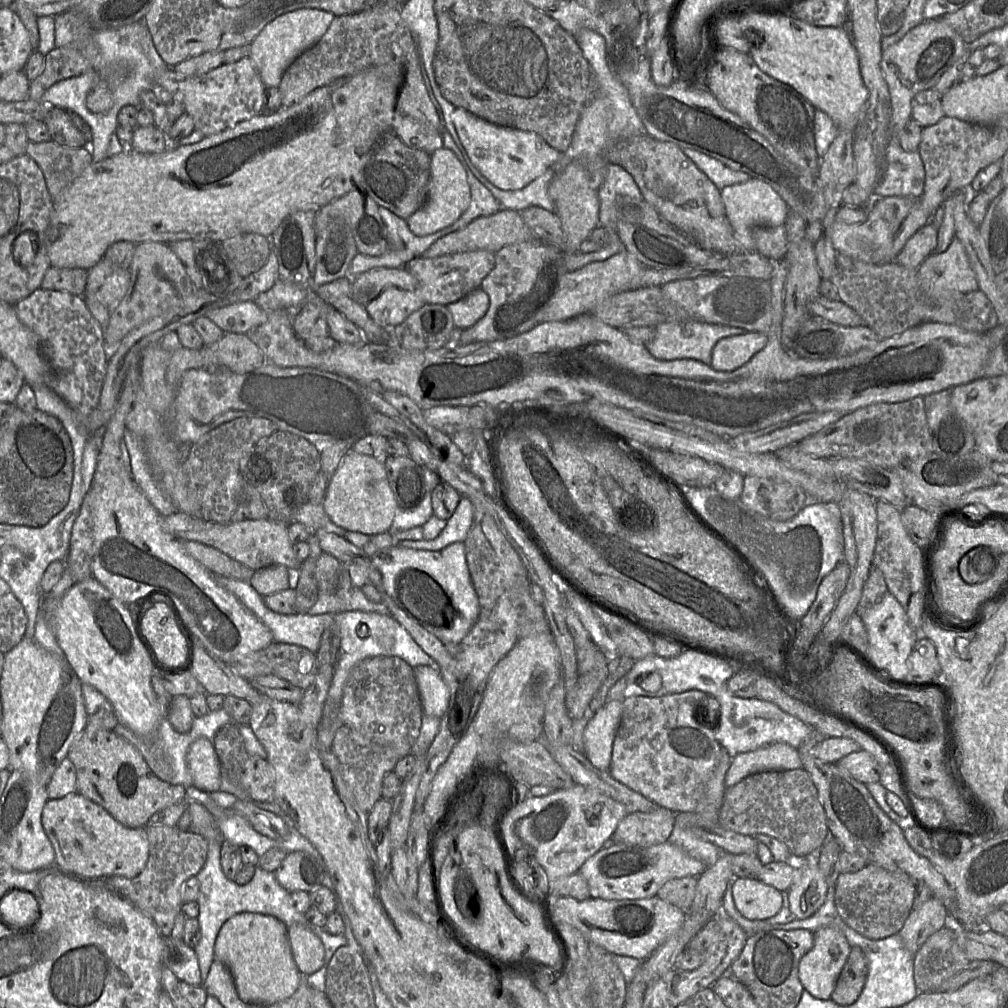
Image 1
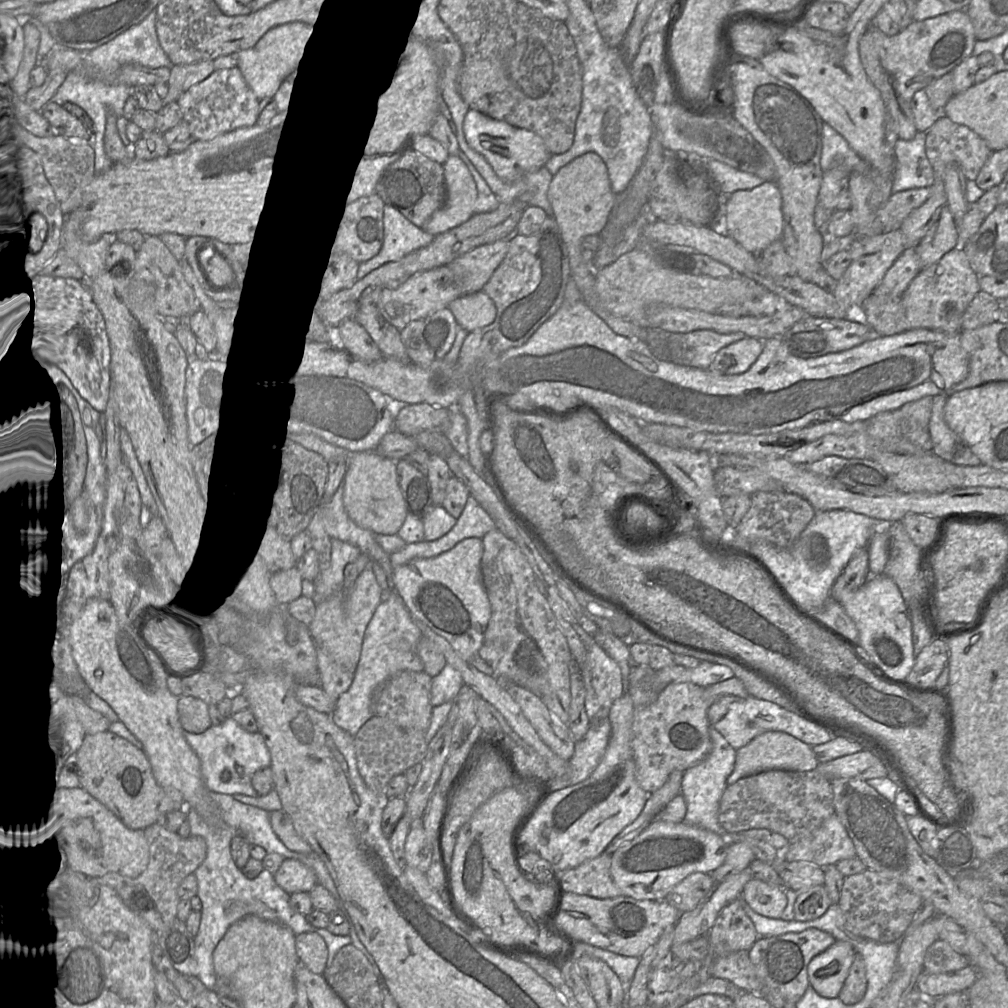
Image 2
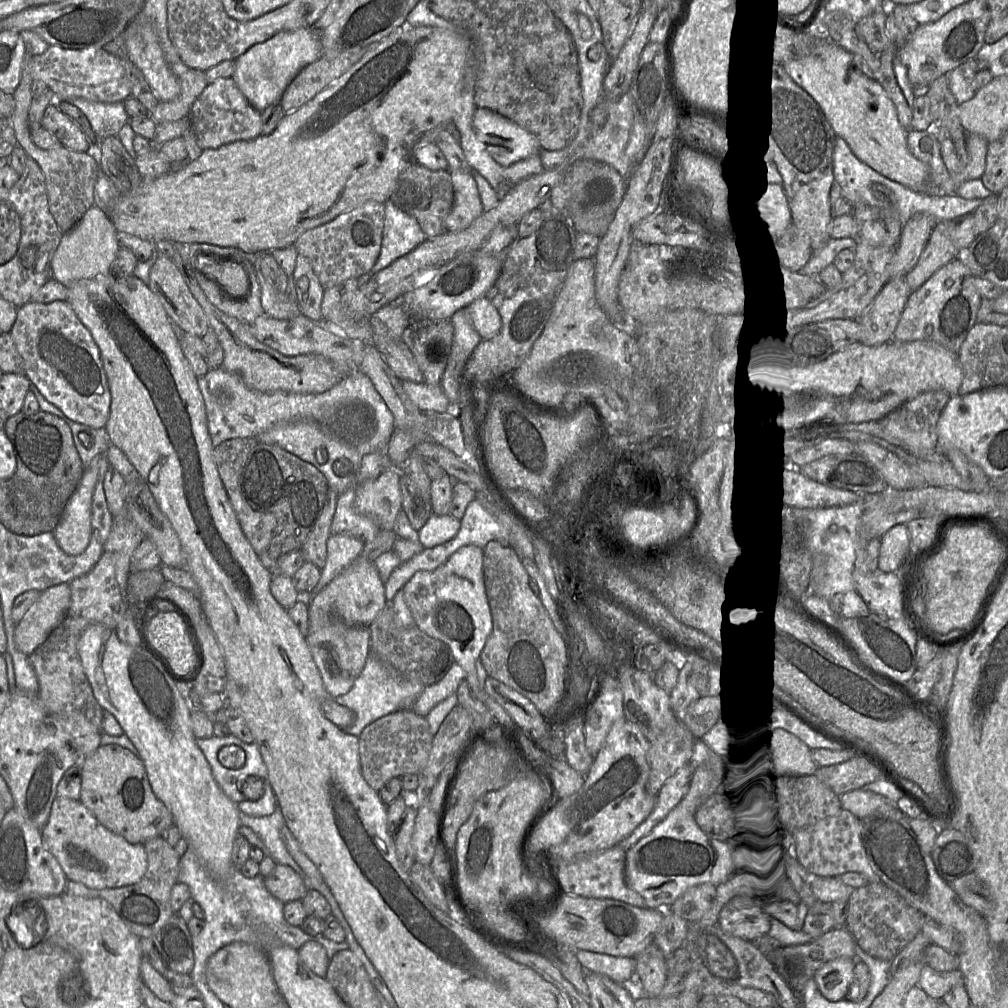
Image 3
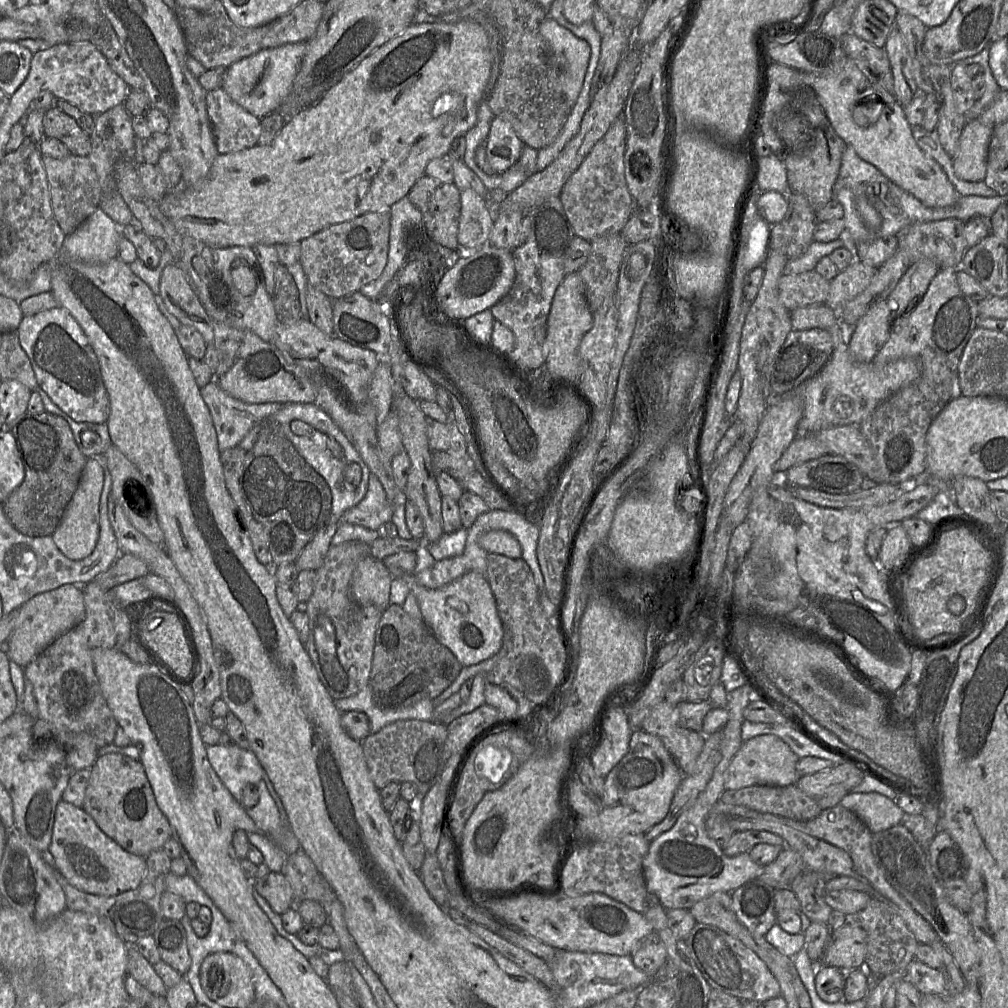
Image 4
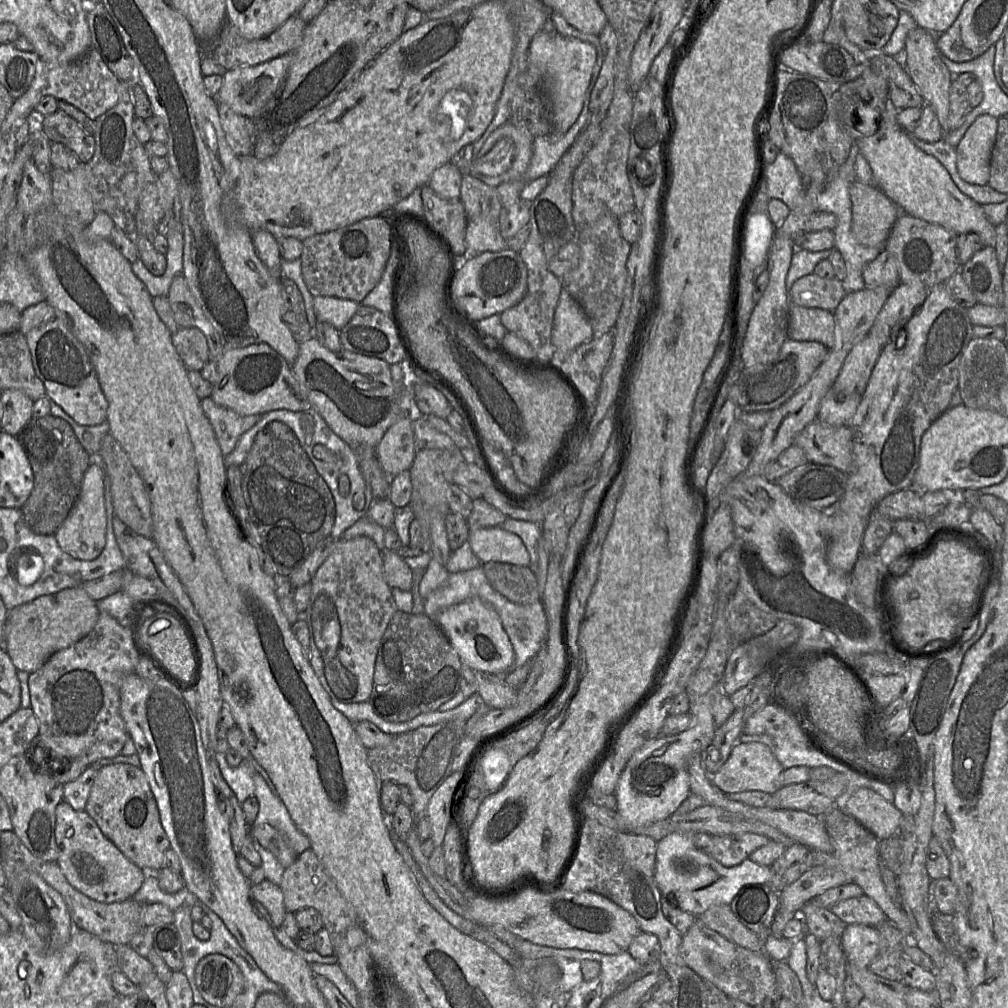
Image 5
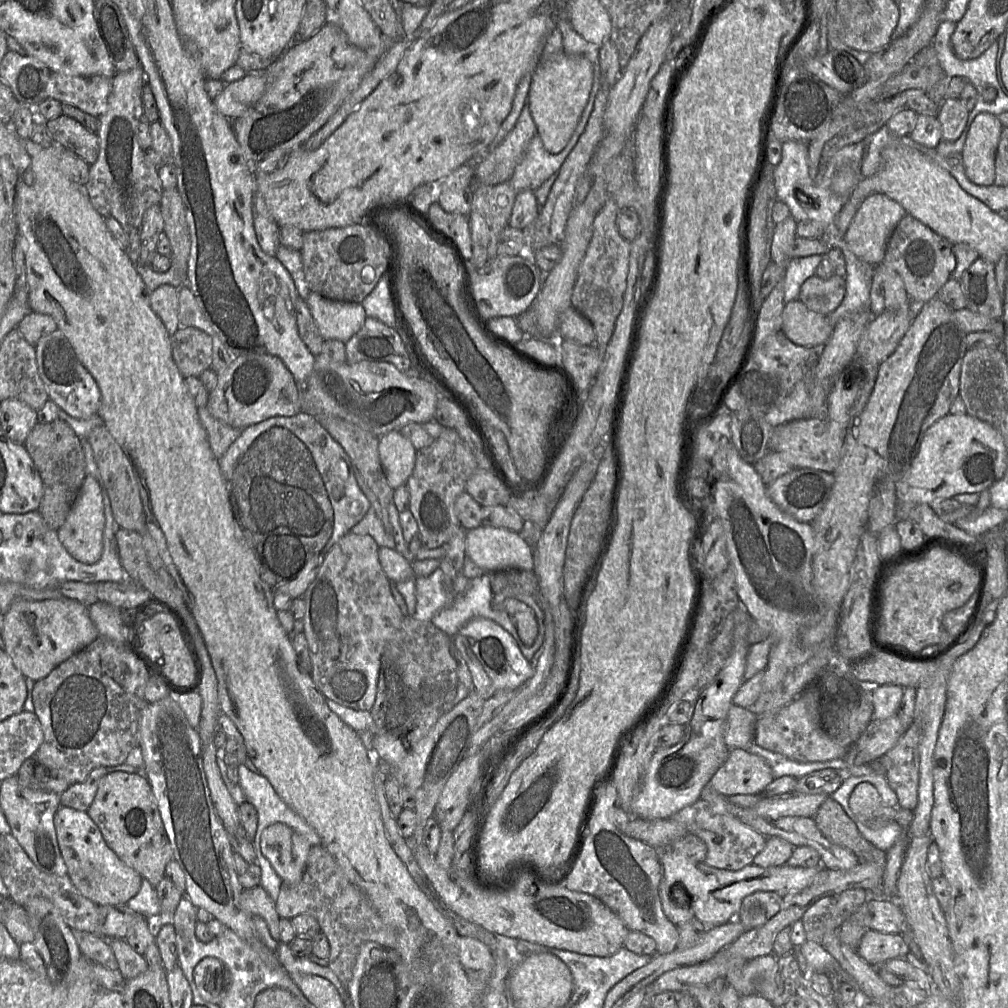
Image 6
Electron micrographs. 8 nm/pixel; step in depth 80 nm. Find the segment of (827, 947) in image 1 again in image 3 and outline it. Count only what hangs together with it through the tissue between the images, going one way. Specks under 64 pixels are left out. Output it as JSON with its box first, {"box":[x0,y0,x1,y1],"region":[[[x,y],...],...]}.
{"box":[813,957,854,1002],"region":[[[840,957],[826,962],[813,975],[821,995],[831,1002],[845,997],[853,976],[854,960]]]}

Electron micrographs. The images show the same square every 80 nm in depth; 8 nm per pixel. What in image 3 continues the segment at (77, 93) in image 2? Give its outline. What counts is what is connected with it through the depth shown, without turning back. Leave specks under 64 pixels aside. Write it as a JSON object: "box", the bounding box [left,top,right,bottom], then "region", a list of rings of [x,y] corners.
{"box":[69,98,129,140],"region":[[[77,98],[69,101],[88,119],[97,140],[115,136],[129,118],[123,103],[100,103]]]}

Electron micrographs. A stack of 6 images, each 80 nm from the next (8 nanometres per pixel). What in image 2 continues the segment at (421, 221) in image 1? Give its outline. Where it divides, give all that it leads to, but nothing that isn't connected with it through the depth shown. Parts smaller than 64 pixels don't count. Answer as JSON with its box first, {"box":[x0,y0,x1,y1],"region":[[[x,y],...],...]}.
{"box":[422,155,478,236],"region":[[[449,155],[443,163],[446,201],[434,212],[422,229],[436,236],[450,230],[474,215],[478,191],[476,182],[459,156]]]}

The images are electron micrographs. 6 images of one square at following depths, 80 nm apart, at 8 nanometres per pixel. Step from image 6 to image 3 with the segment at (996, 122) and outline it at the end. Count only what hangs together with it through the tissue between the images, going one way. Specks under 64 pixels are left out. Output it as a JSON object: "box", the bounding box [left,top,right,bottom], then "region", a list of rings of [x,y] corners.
{"box":[950,133,988,186],"region":[[[975,133],[966,135],[967,163],[961,173],[950,174],[957,186],[967,180],[980,179],[986,166],[988,142]]]}

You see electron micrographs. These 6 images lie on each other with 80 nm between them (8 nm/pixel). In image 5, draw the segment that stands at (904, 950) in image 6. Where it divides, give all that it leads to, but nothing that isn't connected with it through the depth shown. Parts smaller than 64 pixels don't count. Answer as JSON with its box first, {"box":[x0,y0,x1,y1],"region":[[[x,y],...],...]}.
{"box":[840,924,882,967],"region":[[[863,924],[846,925],[840,939],[846,961],[859,967],[868,967],[882,944],[880,933]]]}

